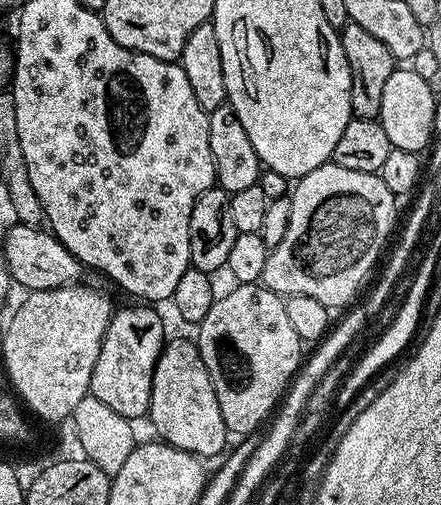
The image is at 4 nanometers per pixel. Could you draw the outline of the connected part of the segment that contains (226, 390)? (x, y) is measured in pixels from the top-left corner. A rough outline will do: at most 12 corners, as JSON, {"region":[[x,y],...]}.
{"region":[[218,295],[196,329],[230,433],[274,415],[303,363],[285,300]]}

